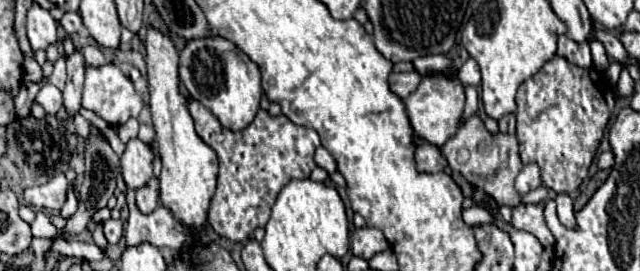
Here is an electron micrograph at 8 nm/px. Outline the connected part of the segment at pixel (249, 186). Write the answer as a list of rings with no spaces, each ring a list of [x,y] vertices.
[[[188,100],[188,110],[194,118],[196,124],[196,132],[198,136],[218,154],[218,162],[220,162],[220,170],[218,170],[218,188],[216,194],[210,202],[208,208],[208,224],[214,228],[214,232],[218,232],[220,236],[226,236],[232,242],[244,242],[250,238],[250,234],[258,228],[264,226],[270,218],[270,210],[274,206],[274,200],[278,196],[278,192],[290,182],[290,180],[298,180],[298,178],[308,178],[310,172],[314,170],[314,152],[320,146],[320,138],[316,134],[316,130],[306,128],[306,126],[296,126],[294,122],[290,122],[284,114],[280,116],[270,116],[266,110],[260,110],[256,114],[256,118],[252,120],[252,124],[240,132],[232,132],[226,130],[218,118],[206,108],[202,106],[198,100]]]

